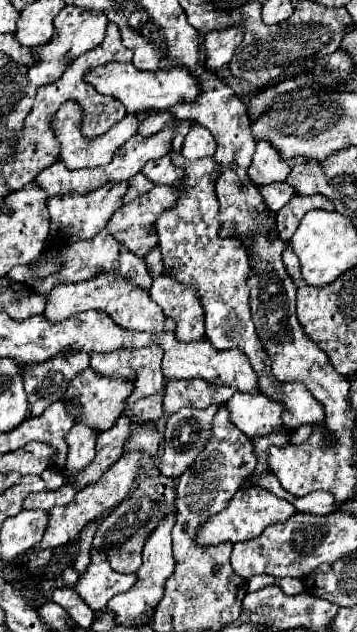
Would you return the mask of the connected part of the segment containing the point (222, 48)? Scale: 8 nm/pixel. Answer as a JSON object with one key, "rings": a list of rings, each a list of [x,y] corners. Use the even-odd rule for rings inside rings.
{"rings":[[[236,24],[236,28],[208,32],[204,38],[206,66],[210,70],[218,70],[220,66],[228,64],[242,38],[244,38],[244,28],[240,28],[240,24]]]}

